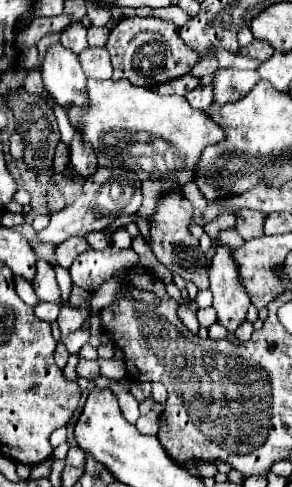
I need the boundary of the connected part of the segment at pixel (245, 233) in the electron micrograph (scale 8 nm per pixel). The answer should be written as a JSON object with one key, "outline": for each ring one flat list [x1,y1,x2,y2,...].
{"outline":[[240,209,236,231,242,235,242,239,262,237,264,235,264,219,266,219,266,215,262,215,262,211]]}

